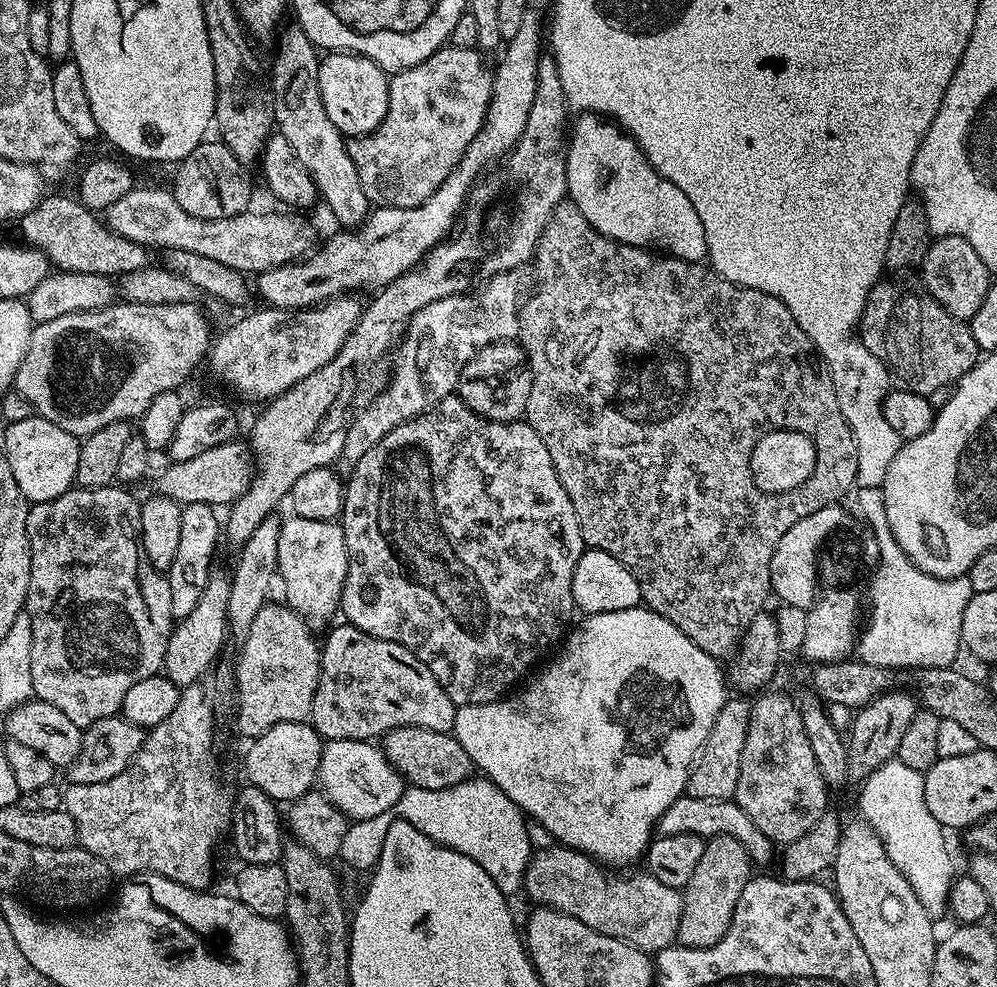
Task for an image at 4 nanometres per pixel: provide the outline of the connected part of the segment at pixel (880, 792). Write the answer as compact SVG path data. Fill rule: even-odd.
M893 758L870 773L859 788L859 815L880 836L886 846L886 854L890 854L890 862L898 866L929 916L939 918L945 915L948 891L952 889L954 879L952 856L944 841L944 825L934 818L934 814L930 814L926 806L924 773L910 770L910 766L902 766L900 760Z

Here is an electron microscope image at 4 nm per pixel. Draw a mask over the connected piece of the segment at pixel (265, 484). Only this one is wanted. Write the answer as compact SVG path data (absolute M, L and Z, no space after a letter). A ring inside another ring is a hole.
M551 54L541 55L538 62L538 84L534 90L534 104L530 106L530 114L526 118L526 128L518 138L515 146L491 170L485 171L480 179L472 185L471 192L464 205L458 227L447 240L435 244L420 261L418 267L390 282L375 293L376 296L360 313L358 326L346 338L342 350L322 366L322 370L314 370L310 378L302 378L290 390L267 401L260 412L260 417L252 424L252 440L250 451L254 457L254 471L248 488L227 509L228 520L223 521L222 532L233 546L239 546L262 526L267 516L277 511L280 499L287 497L292 491L294 482L302 478L309 470L327 468L341 459L344 450L344 429L349 419L348 407L352 404L352 396L348 393L348 384L360 380L372 368L375 360L380 360L388 351L397 347L404 335L410 318L422 310L430 302L438 302L447 296L462 296L479 289L498 274L520 270L524 263L531 261L536 254L536 243L542 238L542 230L546 230L546 222L550 222L552 212L558 205L565 203L568 195L566 182L566 129L570 124L568 99L562 90L562 78L556 69L556 58Z

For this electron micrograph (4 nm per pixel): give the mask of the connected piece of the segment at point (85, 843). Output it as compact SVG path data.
M208 752L208 762L198 768L164 768L160 774L146 774L140 762L140 753L130 766L107 782L68 784L64 789L63 809L74 818L77 841L95 857L101 858L118 878L131 878L142 873L154 873L170 878L190 889L207 891L214 876L214 848L226 826L222 816L222 796L218 782L216 752Z

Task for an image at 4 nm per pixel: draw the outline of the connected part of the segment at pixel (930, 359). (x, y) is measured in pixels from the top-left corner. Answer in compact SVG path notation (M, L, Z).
M908 278L881 279L870 290L860 316L858 338L888 367L901 389L928 397L939 387L955 385L981 359L967 323L954 318L928 293L923 283Z

